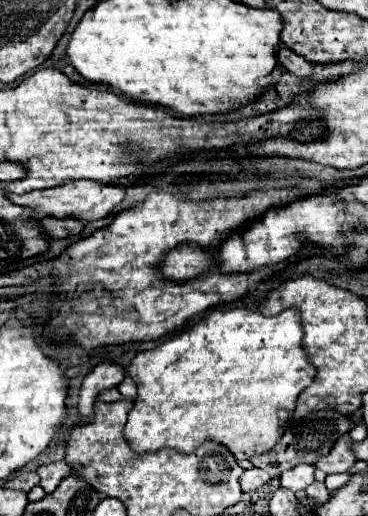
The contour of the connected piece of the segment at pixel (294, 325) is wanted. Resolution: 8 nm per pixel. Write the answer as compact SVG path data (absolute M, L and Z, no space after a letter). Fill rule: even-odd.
M294 307L284 309L276 317L264 317L258 311L230 309L224 313L214 311L160 347L138 353L134 363L128 365L128 375L138 387L138 397L128 413L124 437L140 453L162 447L190 453L206 439L228 445L238 461L250 459L256 453L266 453L284 433L278 411L284 409L292 415L298 395L316 377L316 367L302 347L302 337L300 311Z

